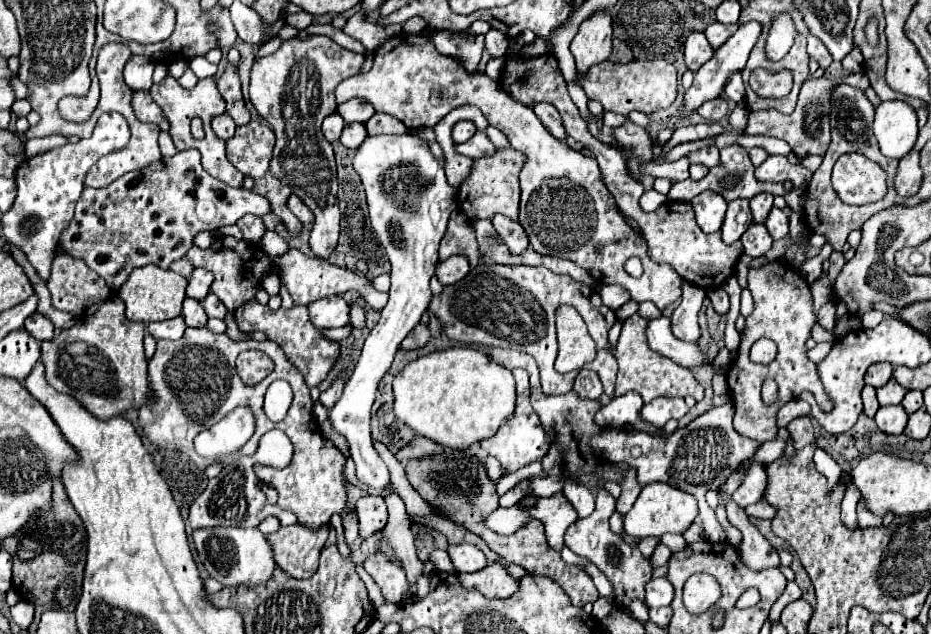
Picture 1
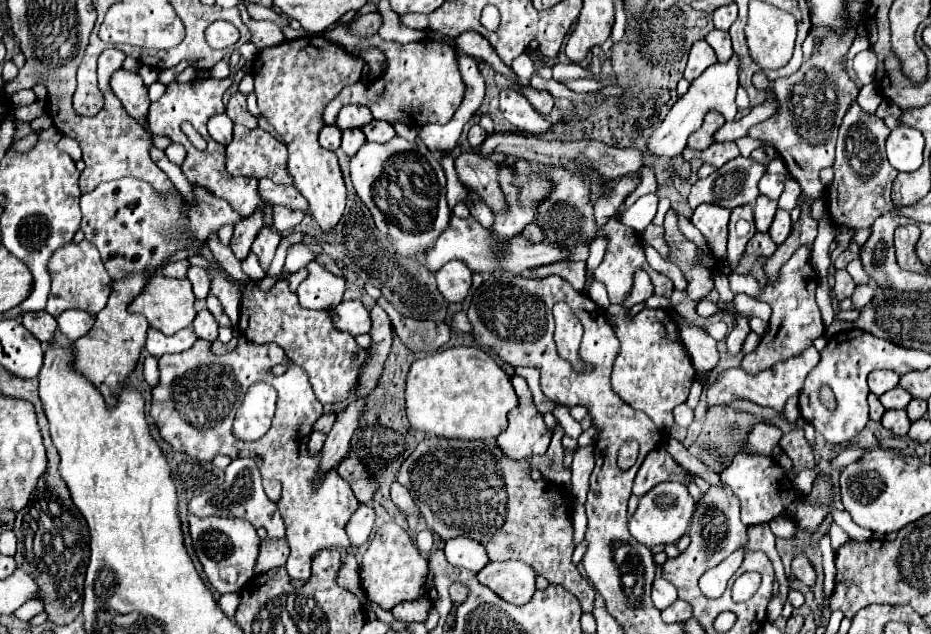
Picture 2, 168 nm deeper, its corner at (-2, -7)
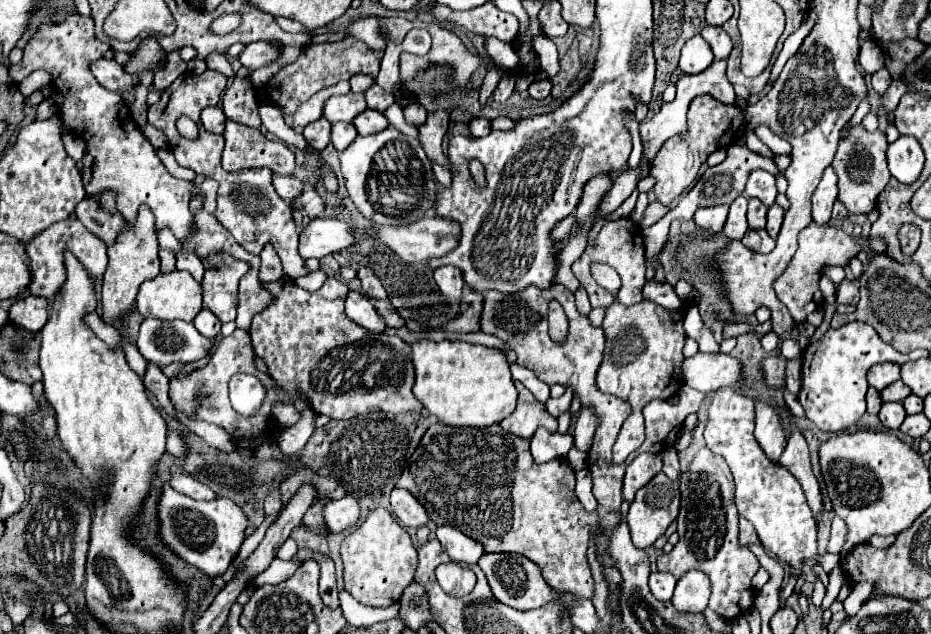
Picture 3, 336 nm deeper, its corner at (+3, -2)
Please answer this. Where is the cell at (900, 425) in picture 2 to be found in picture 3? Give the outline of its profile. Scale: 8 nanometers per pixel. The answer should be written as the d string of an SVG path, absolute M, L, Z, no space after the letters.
M900 401L898 403L882 403L878 417L888 429L898 429L900 423L904 421L904 417L906 417L906 411L904 411Z

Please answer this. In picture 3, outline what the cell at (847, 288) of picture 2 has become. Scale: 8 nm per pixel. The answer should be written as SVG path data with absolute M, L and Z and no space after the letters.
M844 279L836 289L836 301L846 303L846 305L856 305L858 303L858 287L856 287L856 283Z

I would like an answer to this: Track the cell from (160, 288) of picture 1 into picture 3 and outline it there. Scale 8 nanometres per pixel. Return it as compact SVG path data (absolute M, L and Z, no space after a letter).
M172 271L166 275L158 275L152 281L144 281L136 295L136 309L142 317L156 317L156 319L182 319L192 321L198 311L202 309L202 291L200 283L192 279L188 271Z

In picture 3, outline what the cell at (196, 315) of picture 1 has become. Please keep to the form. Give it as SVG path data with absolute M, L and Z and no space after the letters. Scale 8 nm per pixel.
M202 309L198 315L196 315L196 319L194 319L194 327L204 335L204 337L208 337L208 339L214 339L218 333L220 333L220 321L218 321L218 317L210 311L210 309Z

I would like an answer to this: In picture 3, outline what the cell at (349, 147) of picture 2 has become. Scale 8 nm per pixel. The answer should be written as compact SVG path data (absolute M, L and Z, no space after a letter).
M336 123L332 125L332 145L338 151L344 151L354 139L358 137L358 131L352 123Z

